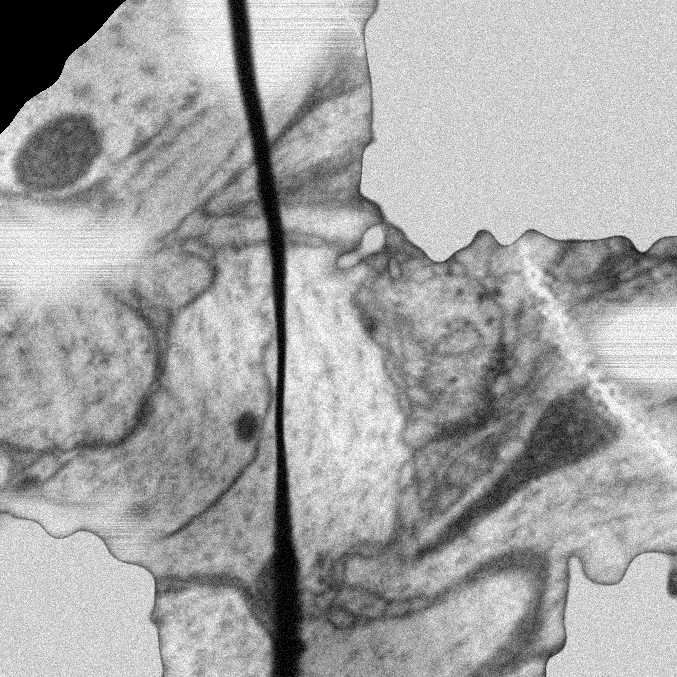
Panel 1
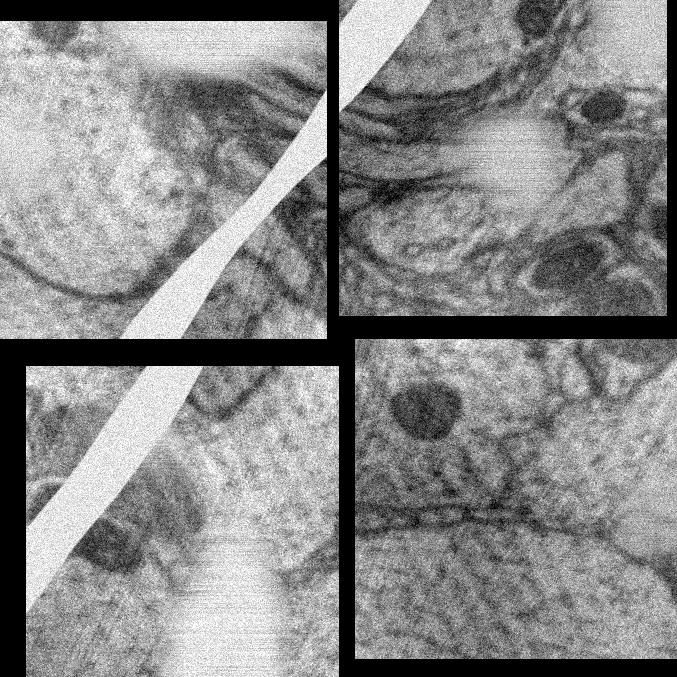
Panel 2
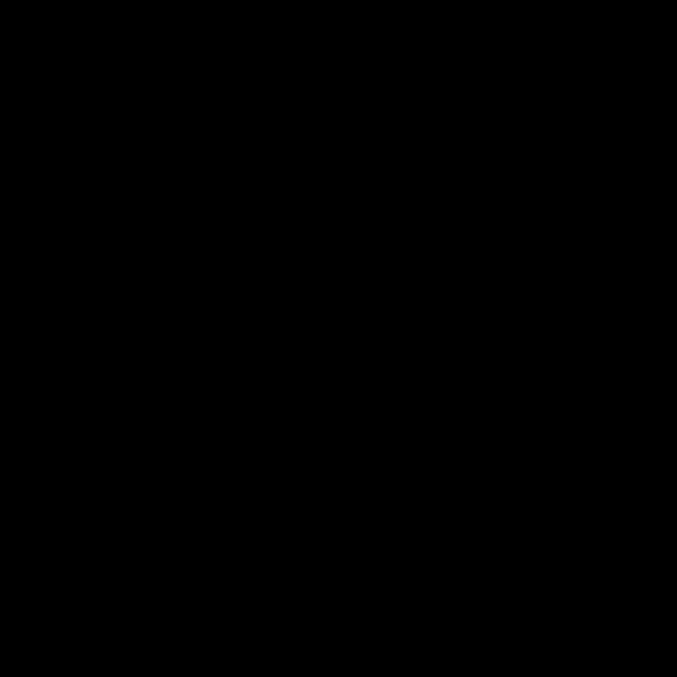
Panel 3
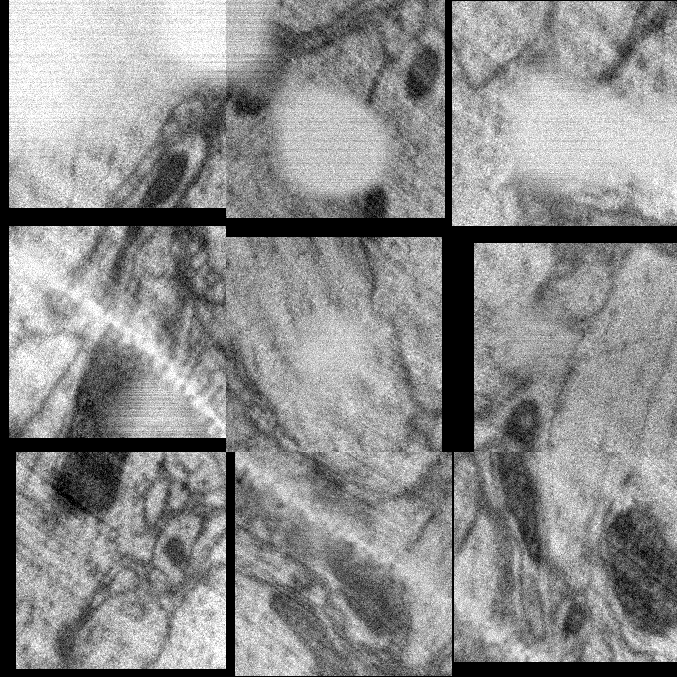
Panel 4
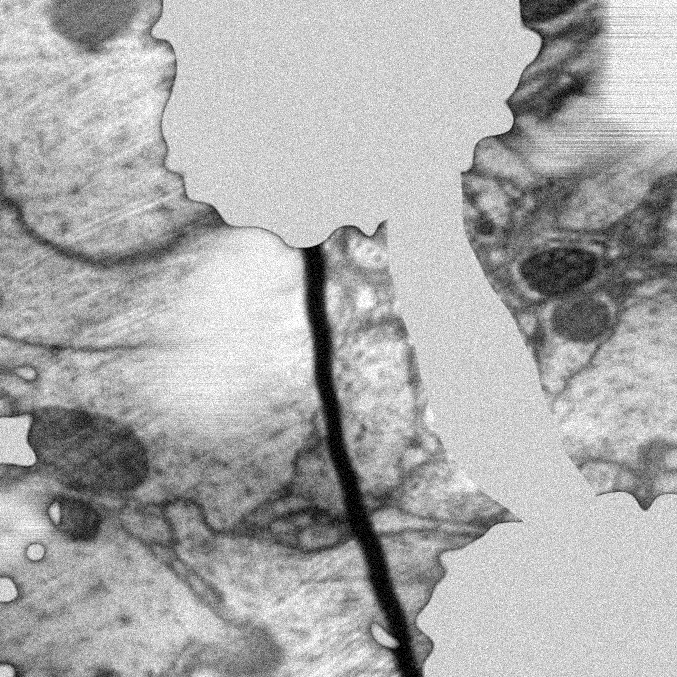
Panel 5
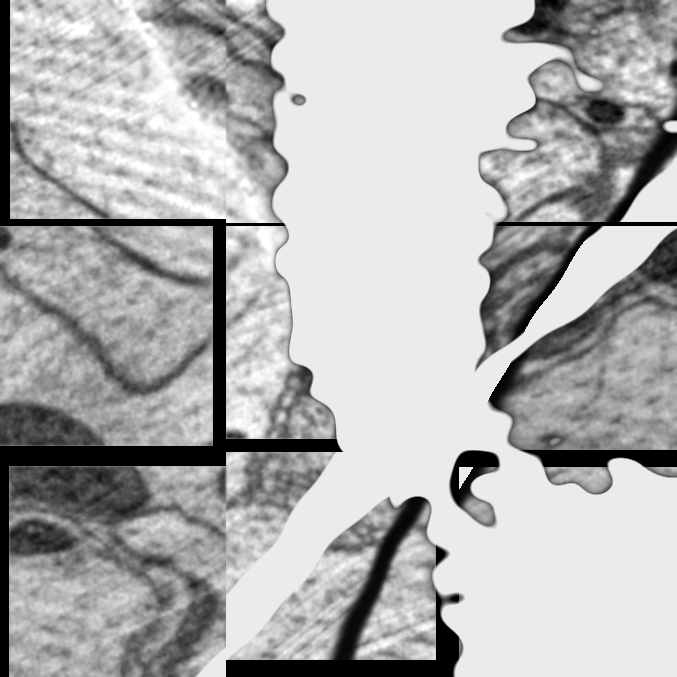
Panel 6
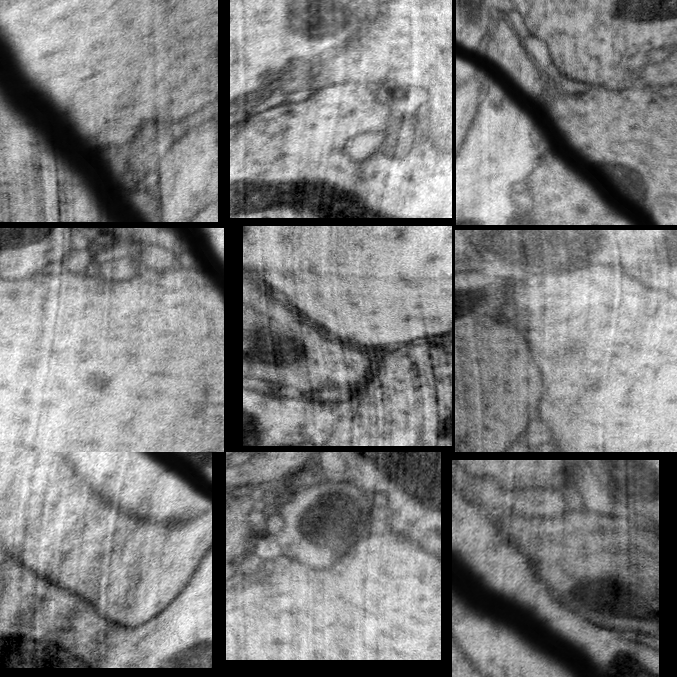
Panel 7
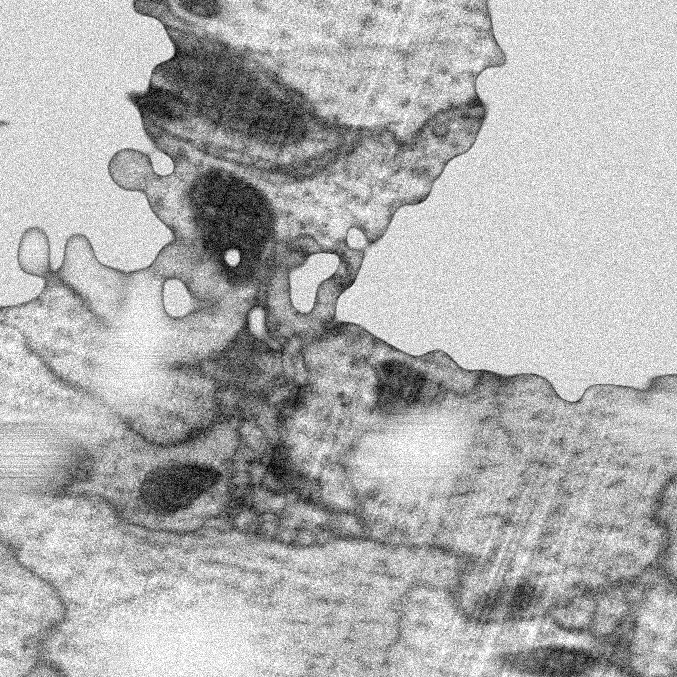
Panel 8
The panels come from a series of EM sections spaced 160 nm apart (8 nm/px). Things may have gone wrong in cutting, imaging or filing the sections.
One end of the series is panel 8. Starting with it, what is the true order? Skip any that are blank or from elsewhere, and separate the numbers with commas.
8, 7, 6, 2, 5, 1, 4

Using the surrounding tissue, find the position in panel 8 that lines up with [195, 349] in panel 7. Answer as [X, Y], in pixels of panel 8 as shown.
[389, 611]

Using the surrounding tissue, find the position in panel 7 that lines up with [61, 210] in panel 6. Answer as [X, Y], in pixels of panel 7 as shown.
[38, 455]

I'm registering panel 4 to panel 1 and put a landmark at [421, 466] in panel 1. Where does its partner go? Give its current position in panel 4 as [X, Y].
[191, 254]

